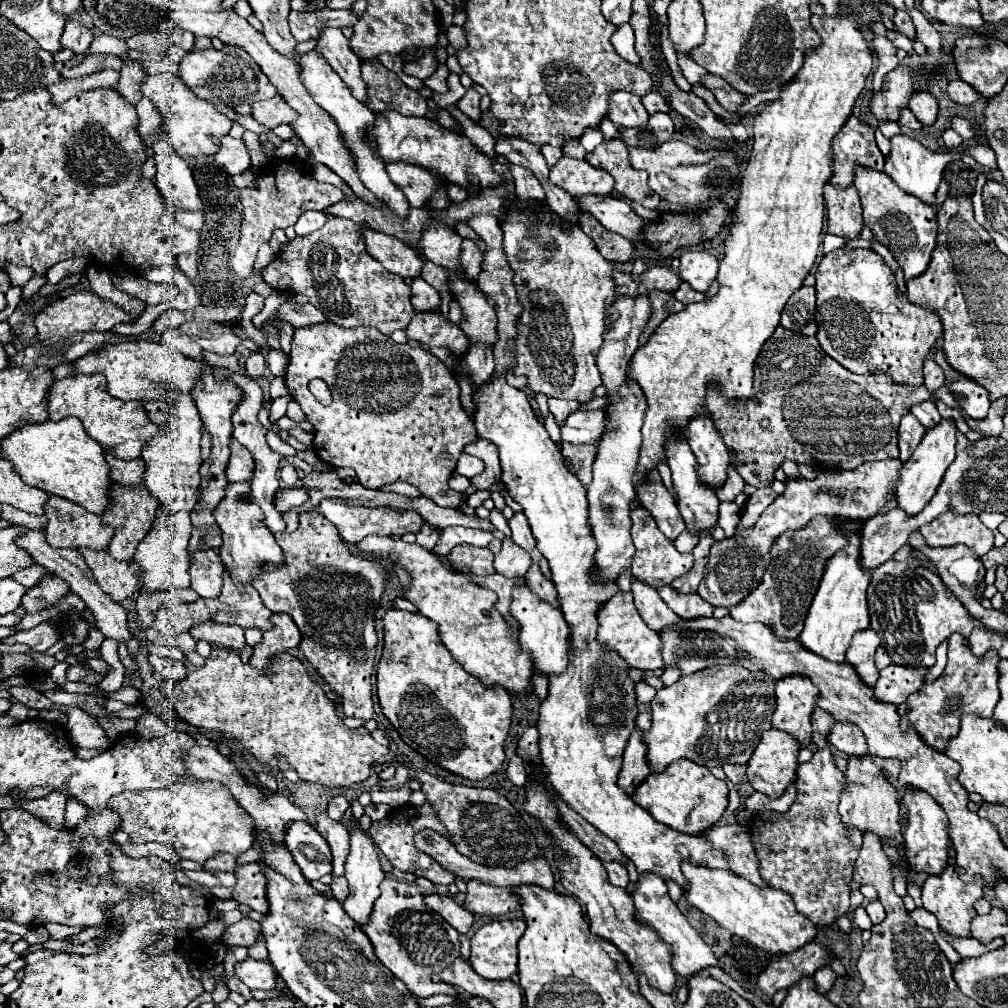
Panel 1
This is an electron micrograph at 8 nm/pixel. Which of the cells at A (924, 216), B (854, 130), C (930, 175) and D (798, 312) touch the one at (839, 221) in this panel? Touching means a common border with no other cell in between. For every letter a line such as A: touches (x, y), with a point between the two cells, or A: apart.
A: touches (859, 203)
B: touches (840, 184)
C: apart
D: apart

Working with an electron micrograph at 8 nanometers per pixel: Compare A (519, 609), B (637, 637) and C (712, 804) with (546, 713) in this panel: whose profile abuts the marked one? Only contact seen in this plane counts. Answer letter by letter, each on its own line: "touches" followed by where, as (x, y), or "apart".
A: touches (569, 643)
B: touches (597, 630)
C: touches (658, 820)

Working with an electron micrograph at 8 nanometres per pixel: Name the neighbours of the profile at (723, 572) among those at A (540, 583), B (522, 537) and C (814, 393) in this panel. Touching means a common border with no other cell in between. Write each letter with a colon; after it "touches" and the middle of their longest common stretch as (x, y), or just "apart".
A: apart
B: apart
C: touches (859, 464)

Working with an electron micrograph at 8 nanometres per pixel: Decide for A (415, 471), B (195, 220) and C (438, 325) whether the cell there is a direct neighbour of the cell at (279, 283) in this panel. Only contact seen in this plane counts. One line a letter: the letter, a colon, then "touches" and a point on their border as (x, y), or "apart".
A: touches (359, 326)
B: apart
C: touches (409, 320)

